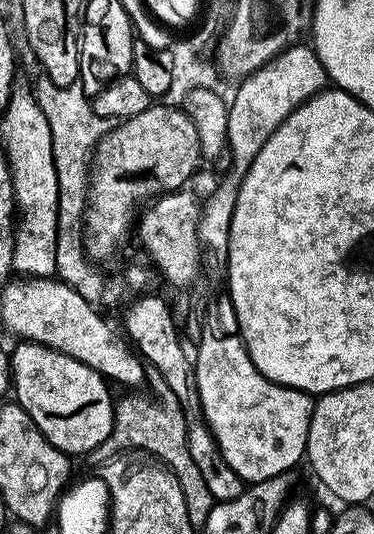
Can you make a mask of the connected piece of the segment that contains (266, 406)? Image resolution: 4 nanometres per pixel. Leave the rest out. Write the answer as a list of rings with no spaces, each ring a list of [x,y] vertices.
[[[209,314],[201,341],[195,344],[198,397],[204,419],[226,465],[245,484],[251,485],[291,472],[291,467],[305,458],[314,399],[307,391],[284,387],[265,377],[248,356],[243,339],[234,333],[233,320],[229,316],[228,319],[224,315]]]

